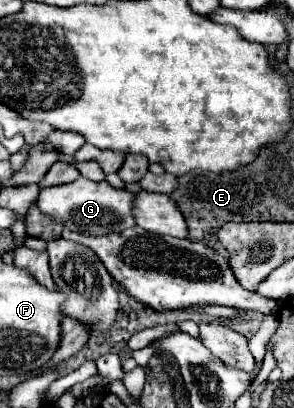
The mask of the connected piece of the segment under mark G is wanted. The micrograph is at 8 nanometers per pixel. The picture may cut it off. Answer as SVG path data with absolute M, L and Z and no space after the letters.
M79 176L71 184L61 184L57 188L43 188L37 198L37 204L43 214L53 216L69 230L91 236L103 236L109 232L123 232L127 228L133 228L135 226L135 216L131 212L133 202L135 194L127 192L125 188L113 188L107 180L93 182L85 180L83 176Z

